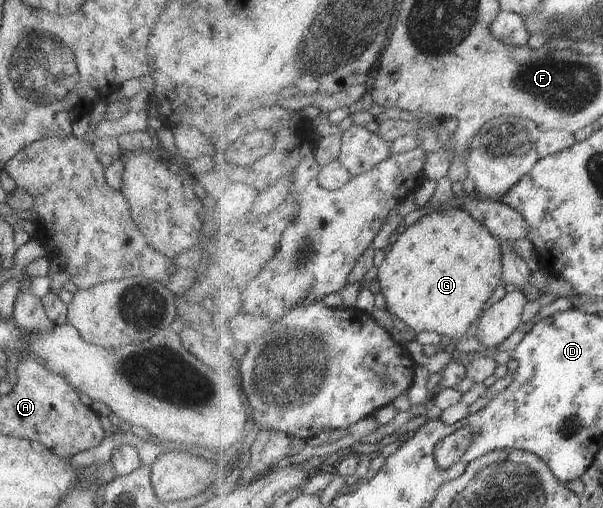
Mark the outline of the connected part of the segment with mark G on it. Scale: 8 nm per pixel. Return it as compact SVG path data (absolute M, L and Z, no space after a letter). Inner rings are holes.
M463 208L459 209L439 209L434 212L429 212L422 216L412 226L409 226L404 232L400 233L396 239L393 247L387 254L385 261L378 267L377 279L380 283L381 293L385 299L385 308L390 313L400 320L402 320L409 328L415 331L416 334L419 332L435 332L445 335L445 337L451 337L452 341L463 337L467 333L467 329L471 327L471 323L475 323L477 319L481 317L481 311L485 309L487 301L491 299L493 291L502 285L503 277L503 264L502 264L502 243L498 237L490 232L482 222L478 222L467 210Z

